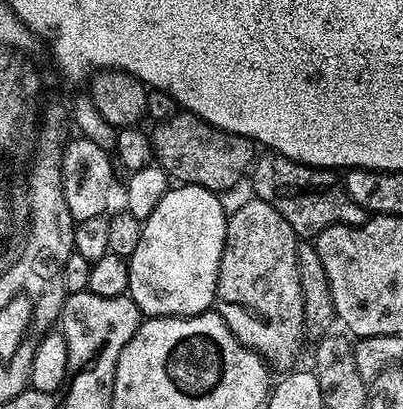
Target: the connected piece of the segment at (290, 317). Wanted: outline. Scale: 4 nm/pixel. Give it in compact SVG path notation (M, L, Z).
M253 197L251 201L228 214L228 227L222 260L219 264L214 306L220 318L240 343L256 351L269 365L276 364L282 368L281 370L286 370L296 364L294 362L306 340L304 301L296 256L298 235L292 230L291 224L270 204L266 204L258 197Z

